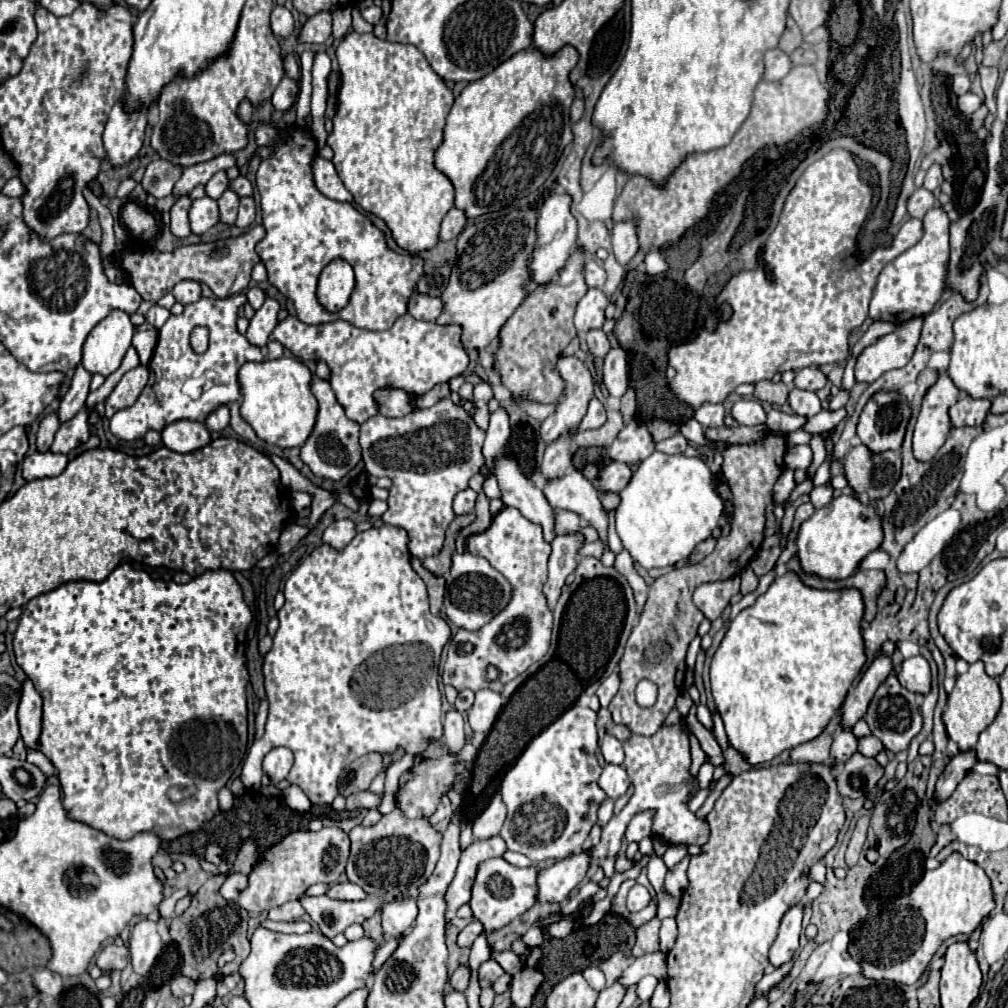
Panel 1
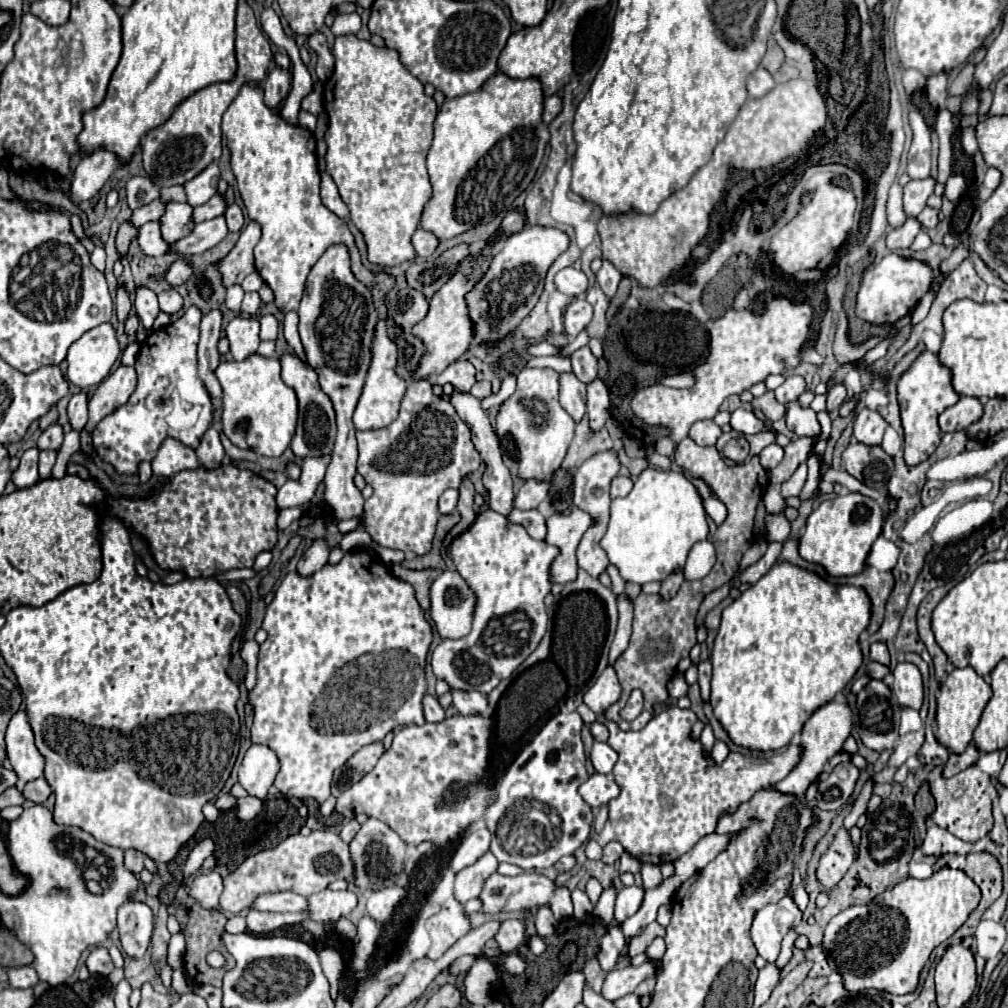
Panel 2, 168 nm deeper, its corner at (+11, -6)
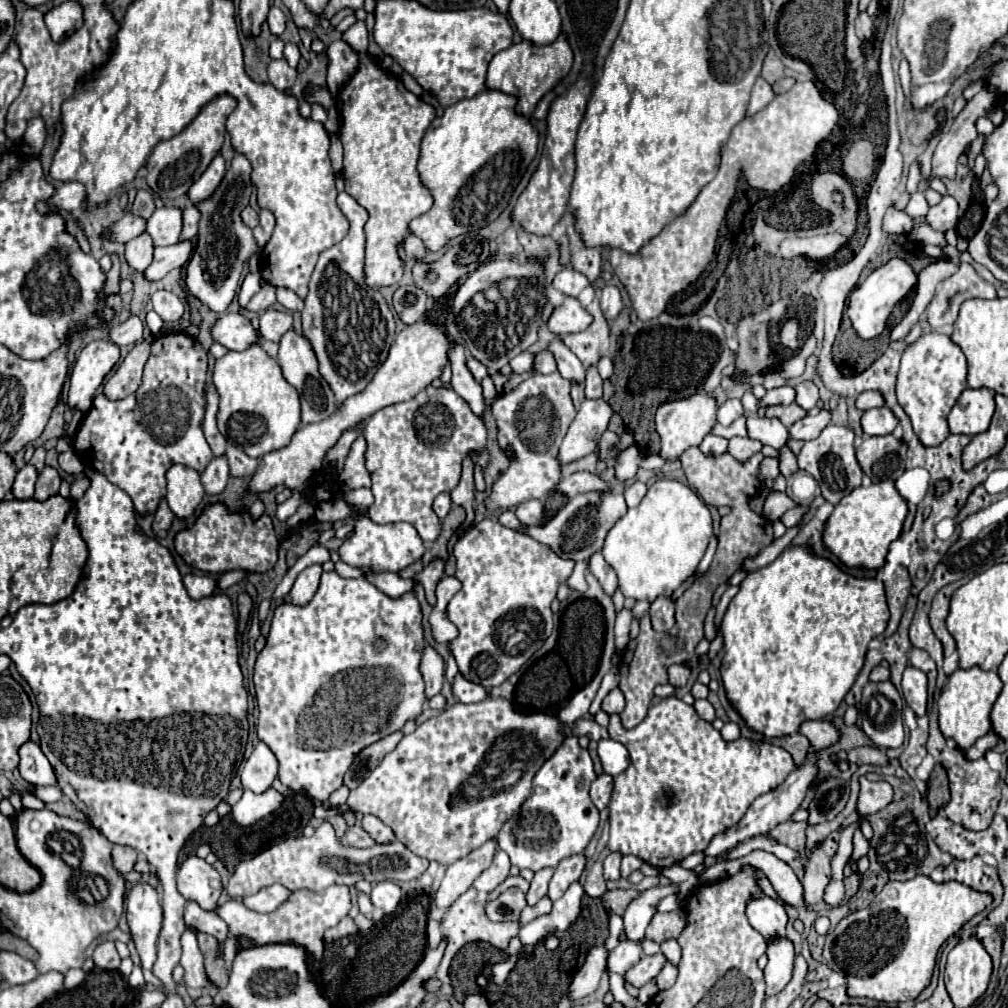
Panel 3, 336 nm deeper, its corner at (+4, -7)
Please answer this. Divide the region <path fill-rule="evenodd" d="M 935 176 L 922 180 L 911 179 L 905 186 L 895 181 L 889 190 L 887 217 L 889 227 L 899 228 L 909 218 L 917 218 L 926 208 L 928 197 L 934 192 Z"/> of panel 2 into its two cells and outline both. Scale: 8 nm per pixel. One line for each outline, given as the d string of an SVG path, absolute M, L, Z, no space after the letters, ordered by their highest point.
M933 176L922 180L911 179L904 186L903 211L905 216L918 217L918 214L926 208L926 201L933 194L936 183L935 176Z
M895 181L889 190L887 217L891 229L899 228L907 220L903 211L903 191L904 185L900 184L899 181Z

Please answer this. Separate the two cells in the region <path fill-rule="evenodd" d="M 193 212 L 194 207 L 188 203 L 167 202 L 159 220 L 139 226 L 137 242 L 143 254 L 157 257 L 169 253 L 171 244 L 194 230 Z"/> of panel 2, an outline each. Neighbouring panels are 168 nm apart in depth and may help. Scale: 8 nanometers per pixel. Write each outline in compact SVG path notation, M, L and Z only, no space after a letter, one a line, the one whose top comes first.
M173 201L166 203L165 211L159 219L162 236L166 242L174 244L194 230L193 212L194 207L188 203Z
M153 220L146 225L139 226L137 242L143 254L147 257L157 257L167 254L171 244L164 240L159 220Z

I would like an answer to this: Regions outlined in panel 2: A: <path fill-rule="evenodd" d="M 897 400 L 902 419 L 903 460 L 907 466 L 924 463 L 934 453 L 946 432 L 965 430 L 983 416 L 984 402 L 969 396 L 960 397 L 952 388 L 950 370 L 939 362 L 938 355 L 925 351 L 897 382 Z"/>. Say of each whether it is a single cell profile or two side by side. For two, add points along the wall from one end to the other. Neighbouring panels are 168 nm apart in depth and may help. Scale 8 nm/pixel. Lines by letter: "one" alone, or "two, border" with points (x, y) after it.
A: two, border (961, 397), (949, 405), (937, 417), (938, 427), (943, 433)

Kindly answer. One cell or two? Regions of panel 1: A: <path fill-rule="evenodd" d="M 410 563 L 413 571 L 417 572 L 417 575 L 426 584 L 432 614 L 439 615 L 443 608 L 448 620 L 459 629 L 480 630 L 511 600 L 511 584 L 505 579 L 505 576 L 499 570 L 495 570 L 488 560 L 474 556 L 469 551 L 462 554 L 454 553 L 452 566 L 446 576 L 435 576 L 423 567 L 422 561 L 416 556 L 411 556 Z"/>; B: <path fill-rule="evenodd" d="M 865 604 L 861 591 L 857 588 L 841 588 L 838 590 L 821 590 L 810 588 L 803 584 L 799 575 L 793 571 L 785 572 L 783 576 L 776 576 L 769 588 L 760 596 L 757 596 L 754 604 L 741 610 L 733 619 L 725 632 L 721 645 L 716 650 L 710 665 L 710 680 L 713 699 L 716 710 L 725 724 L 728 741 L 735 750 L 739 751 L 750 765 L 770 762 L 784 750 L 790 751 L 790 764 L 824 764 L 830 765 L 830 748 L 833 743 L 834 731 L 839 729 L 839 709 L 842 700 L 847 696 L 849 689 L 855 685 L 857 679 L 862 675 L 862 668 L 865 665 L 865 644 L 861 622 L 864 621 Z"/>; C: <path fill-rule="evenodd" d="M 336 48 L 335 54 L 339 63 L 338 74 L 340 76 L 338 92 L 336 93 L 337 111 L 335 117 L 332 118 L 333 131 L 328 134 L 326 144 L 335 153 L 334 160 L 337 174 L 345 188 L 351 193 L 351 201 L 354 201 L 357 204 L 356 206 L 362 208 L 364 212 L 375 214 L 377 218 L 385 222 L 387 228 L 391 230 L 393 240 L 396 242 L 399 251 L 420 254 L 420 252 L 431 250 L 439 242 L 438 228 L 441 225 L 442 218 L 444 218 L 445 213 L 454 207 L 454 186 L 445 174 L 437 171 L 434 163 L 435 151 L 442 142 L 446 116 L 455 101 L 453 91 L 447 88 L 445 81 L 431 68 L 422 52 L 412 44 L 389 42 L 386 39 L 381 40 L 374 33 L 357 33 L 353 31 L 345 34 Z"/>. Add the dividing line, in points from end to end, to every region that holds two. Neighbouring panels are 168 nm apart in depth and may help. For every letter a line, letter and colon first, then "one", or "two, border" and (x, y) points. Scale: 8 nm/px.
A: two, border (445, 576), (444, 592), (443, 607)
B: two, border (838, 713), (828, 721), (828, 724), (813, 739), (795, 745), (789, 750)
C: one

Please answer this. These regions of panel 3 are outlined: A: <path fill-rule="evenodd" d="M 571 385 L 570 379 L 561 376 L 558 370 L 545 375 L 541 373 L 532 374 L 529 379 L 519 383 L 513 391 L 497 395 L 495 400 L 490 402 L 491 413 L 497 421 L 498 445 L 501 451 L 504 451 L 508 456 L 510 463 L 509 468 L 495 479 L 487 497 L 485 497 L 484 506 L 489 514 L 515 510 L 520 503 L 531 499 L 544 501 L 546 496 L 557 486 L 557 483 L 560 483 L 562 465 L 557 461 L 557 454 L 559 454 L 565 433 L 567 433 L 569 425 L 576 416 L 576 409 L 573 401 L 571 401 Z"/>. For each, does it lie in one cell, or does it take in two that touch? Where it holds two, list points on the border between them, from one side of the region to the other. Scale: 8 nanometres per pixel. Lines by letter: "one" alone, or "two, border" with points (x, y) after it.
A: one

